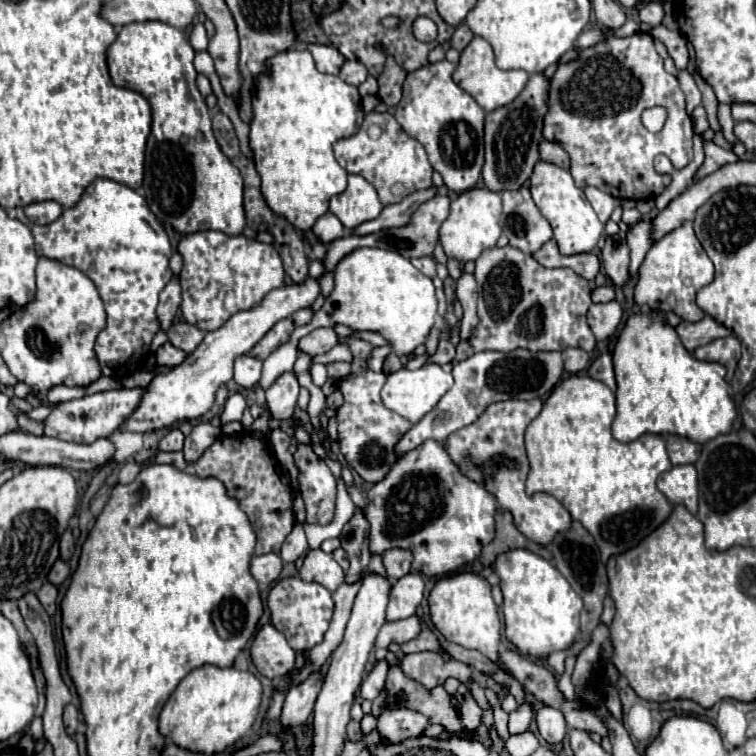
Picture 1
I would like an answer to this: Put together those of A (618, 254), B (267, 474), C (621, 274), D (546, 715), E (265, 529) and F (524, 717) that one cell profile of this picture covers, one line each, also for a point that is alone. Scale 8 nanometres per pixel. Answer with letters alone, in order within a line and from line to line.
A C
B E
D
F

